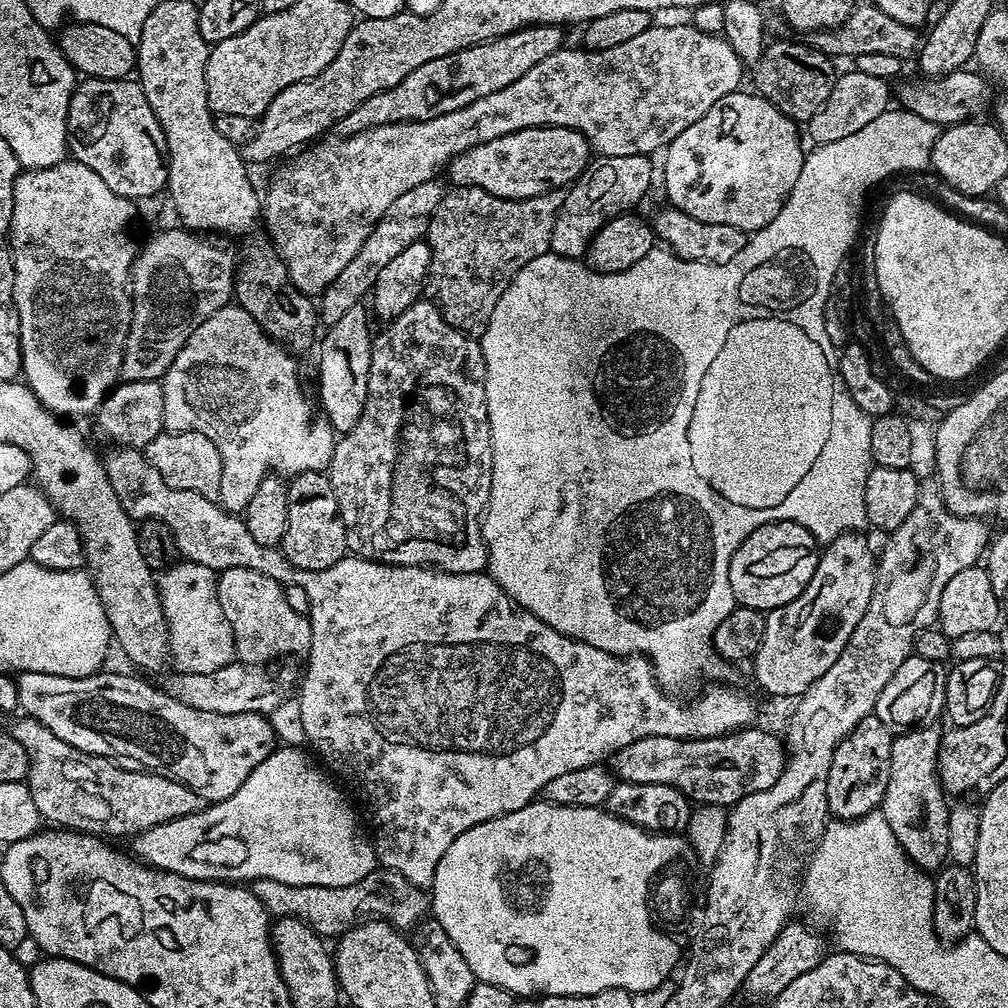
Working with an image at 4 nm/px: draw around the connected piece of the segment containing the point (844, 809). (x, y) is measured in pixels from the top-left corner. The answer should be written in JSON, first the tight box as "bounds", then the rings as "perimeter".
{"bounds":[826,714,894,818],"perimeter":[[[874,714],[862,718],[842,742],[838,742],[838,750],[834,750],[834,762],[830,762],[830,778],[826,778],[826,798],[828,811],[836,818],[855,818],[877,811],[884,803],[886,786],[890,782],[890,750],[894,739],[893,729],[887,728]]]}

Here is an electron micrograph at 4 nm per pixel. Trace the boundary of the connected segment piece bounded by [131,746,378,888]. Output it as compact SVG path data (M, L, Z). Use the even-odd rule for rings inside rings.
M300 746L277 747L252 771L250 778L246 778L246 782L242 782L242 786L230 794L230 798L209 803L201 812L139 833L131 841L135 859L150 868L161 868L163 872L173 872L191 880L251 882L273 879L290 886L327 888L362 882L377 871L376 849L360 837L360 828L356 825L357 809L353 801L331 784L333 781L329 773L319 763L312 764L313 757L305 752Z

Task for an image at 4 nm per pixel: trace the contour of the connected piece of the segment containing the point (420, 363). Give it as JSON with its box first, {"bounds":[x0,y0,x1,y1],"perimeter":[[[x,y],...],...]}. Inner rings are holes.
{"bounds":[326,298,492,574],"perimeter":[[[428,298],[417,300],[405,312],[398,314],[398,318],[387,321],[386,326],[381,328],[384,329],[375,333],[372,342],[368,393],[362,418],[354,430],[343,433],[337,439],[332,461],[326,469],[330,486],[334,486],[334,498],[338,498],[338,510],[348,539],[348,552],[353,556],[365,556],[368,560],[381,560],[384,564],[422,564],[454,574],[484,572],[488,566],[488,548],[480,535],[482,513],[486,507],[482,499],[482,485],[492,467],[492,435],[486,410],[486,362],[480,341],[450,327],[439,308]]]}

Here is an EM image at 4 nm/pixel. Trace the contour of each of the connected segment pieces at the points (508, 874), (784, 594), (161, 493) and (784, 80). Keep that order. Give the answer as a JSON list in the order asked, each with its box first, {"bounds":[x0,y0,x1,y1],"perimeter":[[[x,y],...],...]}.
[{"bounds":[430,802,685,998],"perimeter":[[[533,802],[525,806],[522,810],[514,810],[505,816],[499,816],[493,820],[482,822],[478,826],[474,826],[470,830],[466,830],[466,834],[458,834],[458,838],[454,838],[454,842],[450,846],[450,850],[446,850],[446,854],[442,854],[442,862],[438,862],[436,873],[432,879],[430,889],[430,912],[437,922],[442,926],[442,930],[446,930],[446,934],[450,934],[450,942],[454,942],[454,946],[458,946],[458,954],[462,954],[462,958],[466,958],[470,970],[474,970],[477,981],[481,984],[493,984],[494,986],[502,986],[507,992],[512,993],[516,998],[539,998],[541,996],[593,996],[602,990],[610,990],[611,988],[624,988],[627,992],[639,994],[639,992],[652,992],[655,988],[660,988],[668,980],[668,975],[672,971],[677,971],[680,960],[679,943],[675,939],[665,942],[660,936],[656,936],[656,932],[652,932],[652,928],[648,925],[648,916],[644,916],[644,884],[648,884],[648,876],[652,876],[652,872],[656,872],[656,868],[660,868],[660,864],[664,864],[664,860],[668,860],[668,856],[672,856],[672,852],[676,852],[676,848],[680,848],[680,843],[685,837],[680,834],[673,836],[664,836],[665,834],[653,834],[645,832],[644,829],[627,824],[625,820],[620,820],[616,816],[609,814],[603,807],[599,808],[575,808],[574,806],[558,806],[547,802]]]},{"bounds":[730,520,821,614],"perimeter":[[[779,520],[773,524],[763,524],[744,539],[742,546],[734,550],[734,558],[730,558],[730,590],[737,605],[741,608],[757,608],[758,611],[767,614],[774,608],[781,608],[794,602],[798,594],[806,590],[810,578],[814,578],[814,570],[820,561],[821,551],[816,536],[810,534],[810,530],[806,530],[806,526],[798,522]]]},{"bounds":[104,447,300,586],"perimeter":[[[115,447],[108,456],[105,455],[104,465],[111,488],[128,516],[138,522],[146,519],[162,521],[171,530],[177,553],[185,561],[206,566],[215,572],[234,568],[254,569],[284,586],[300,586],[300,580],[296,580],[296,576],[300,576],[300,568],[296,568],[279,547],[259,545],[250,534],[247,521],[235,513],[225,511],[217,501],[197,491],[167,486],[143,451]]]},{"bounds":[754,40,838,122],"perimeter":[[[780,40],[777,44],[769,43],[765,47],[762,58],[754,65],[756,72],[755,91],[767,98],[770,103],[782,110],[791,120],[807,122],[818,112],[822,102],[830,98],[830,90],[838,75],[832,69],[833,57],[818,51],[811,43],[791,44],[788,40]]]}]

